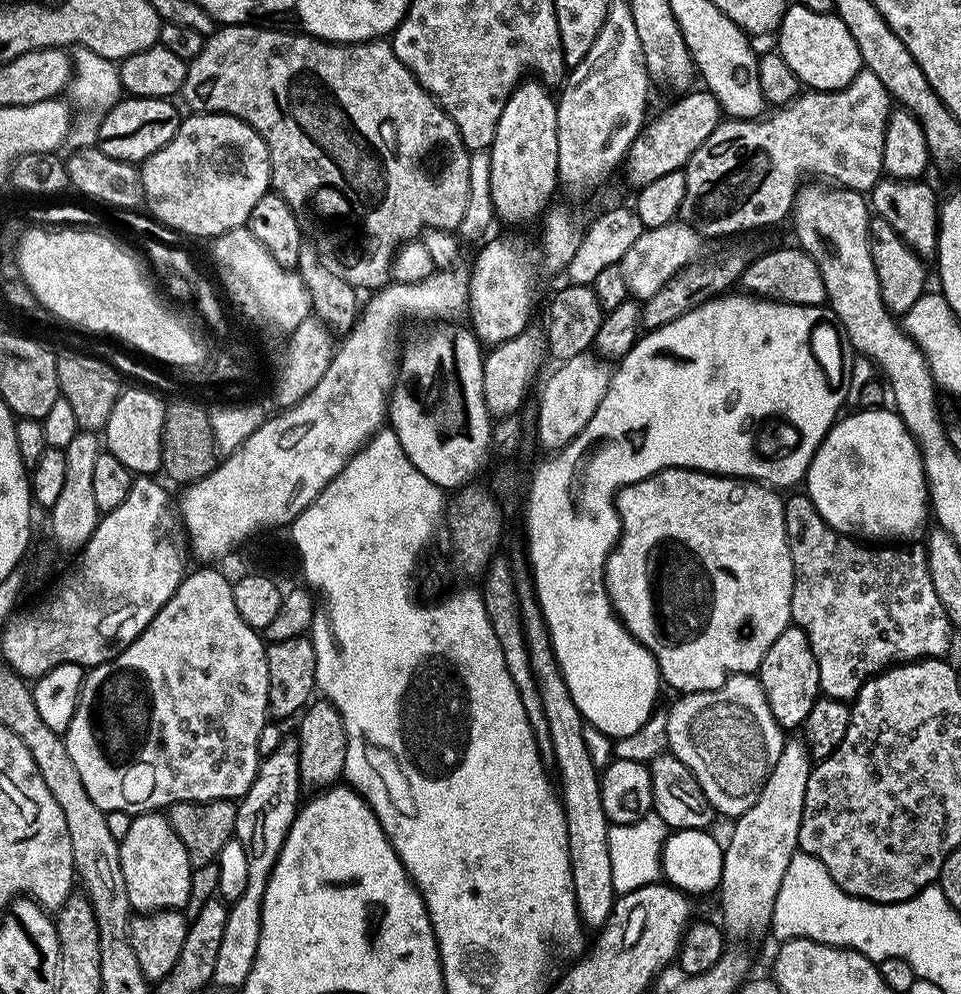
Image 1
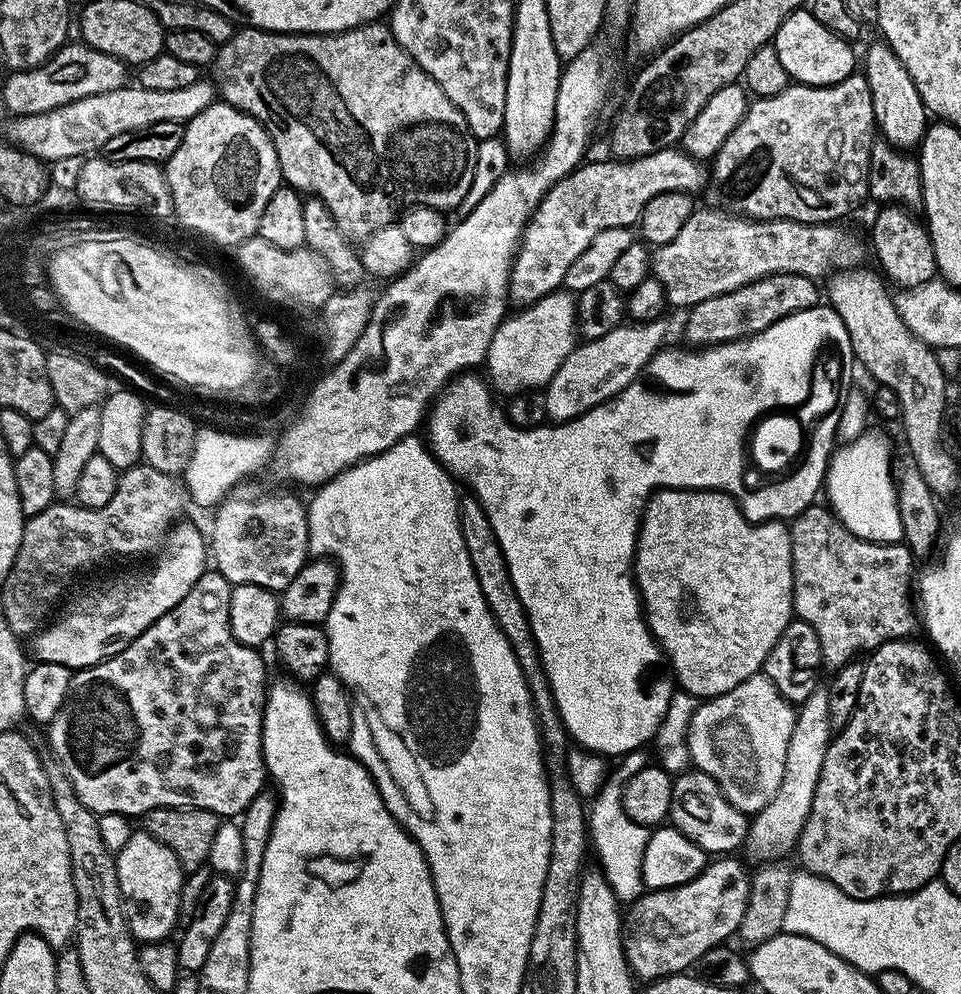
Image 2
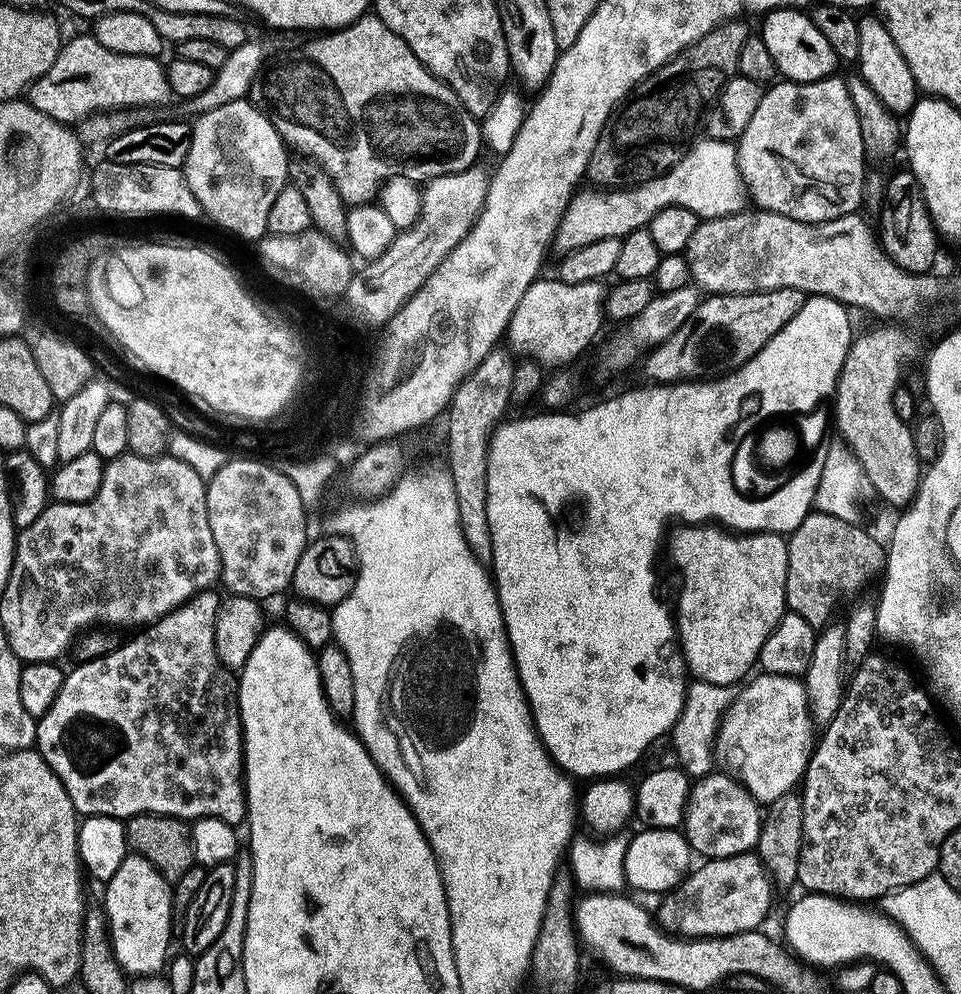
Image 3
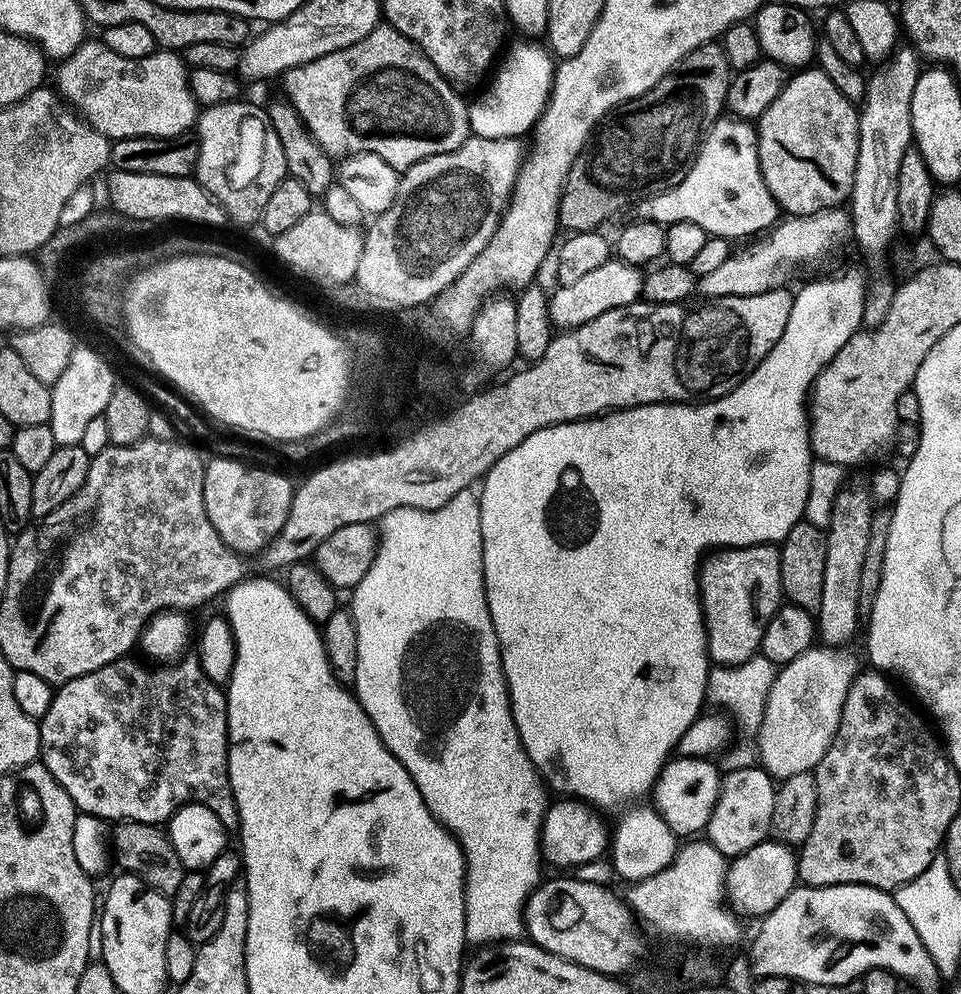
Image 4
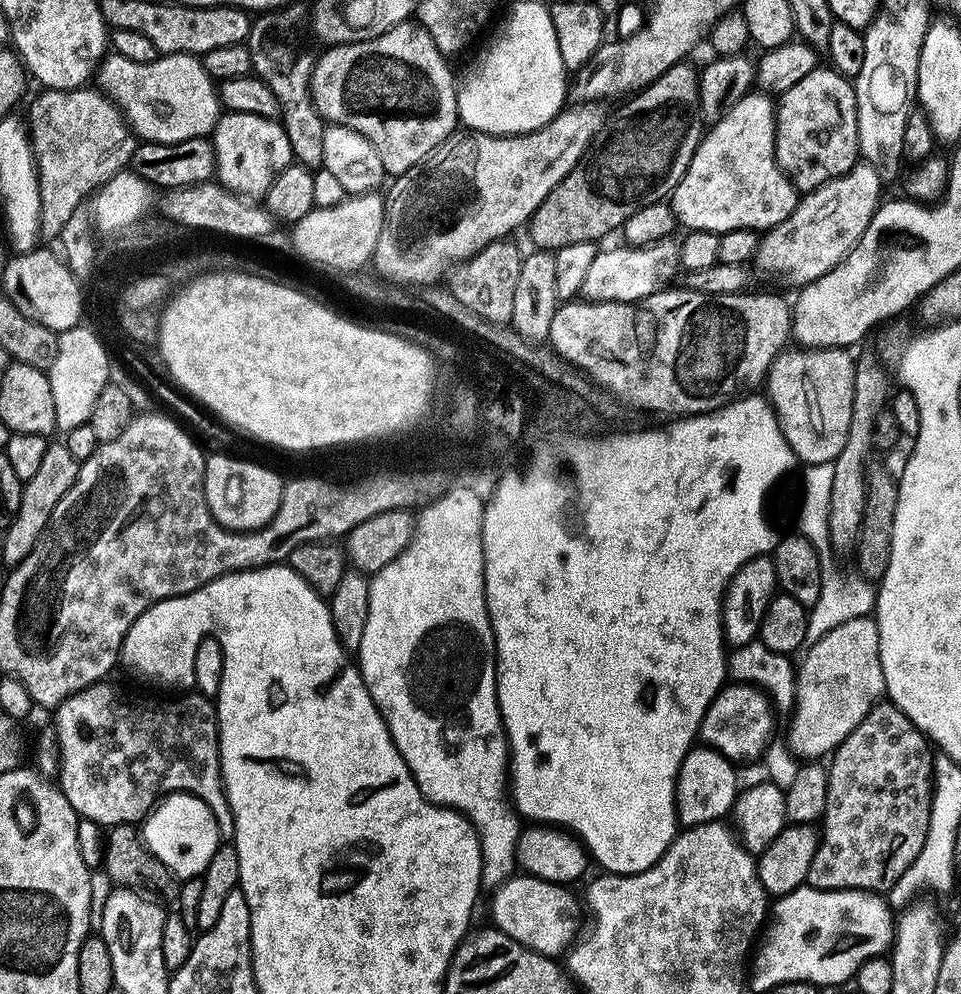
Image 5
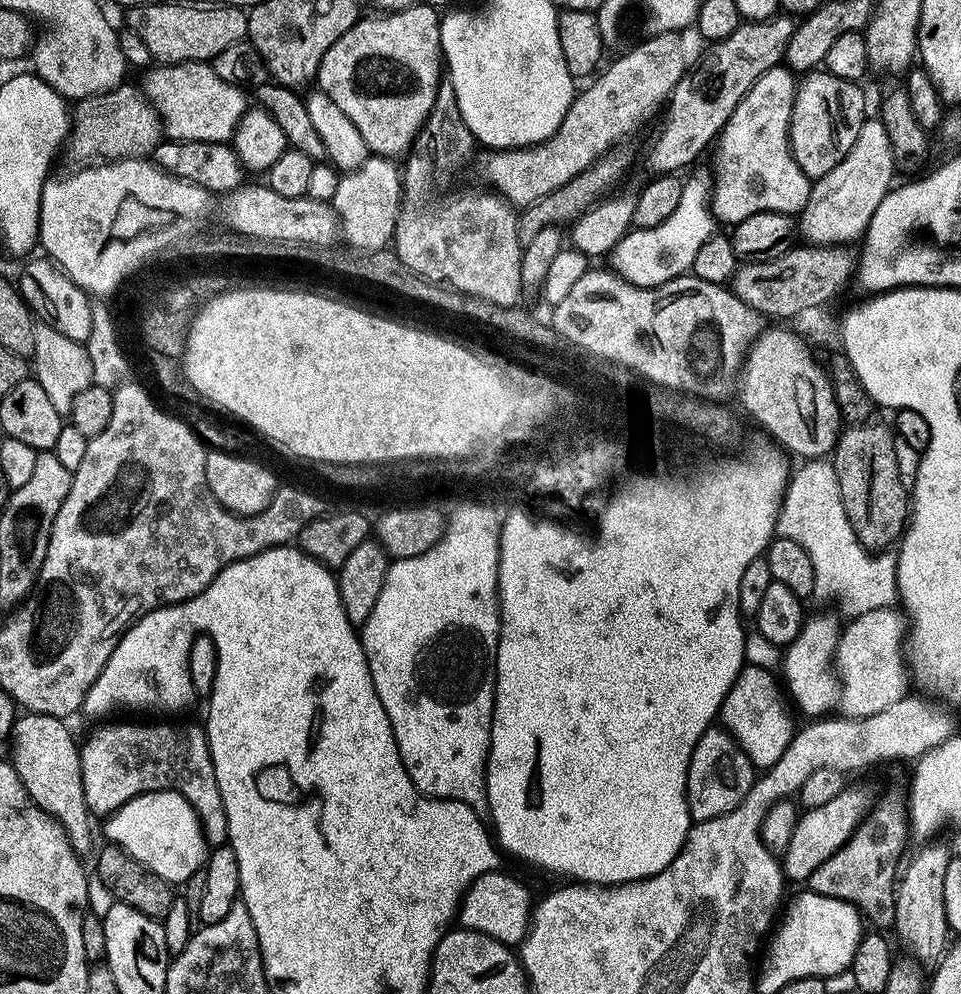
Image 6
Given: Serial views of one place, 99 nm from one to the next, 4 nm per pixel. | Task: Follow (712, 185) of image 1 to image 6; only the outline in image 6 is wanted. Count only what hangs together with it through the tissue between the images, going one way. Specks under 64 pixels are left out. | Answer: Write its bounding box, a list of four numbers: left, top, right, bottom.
[788,70,864,178]

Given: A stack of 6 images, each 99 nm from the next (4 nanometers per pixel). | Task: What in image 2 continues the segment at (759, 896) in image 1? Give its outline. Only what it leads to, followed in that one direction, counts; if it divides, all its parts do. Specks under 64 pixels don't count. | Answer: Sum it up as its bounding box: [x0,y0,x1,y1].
[744,688,834,864]

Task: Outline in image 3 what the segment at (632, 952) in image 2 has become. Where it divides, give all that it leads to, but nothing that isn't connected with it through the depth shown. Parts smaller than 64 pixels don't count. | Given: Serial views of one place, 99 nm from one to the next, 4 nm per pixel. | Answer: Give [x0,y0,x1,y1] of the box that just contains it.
[658,851,772,938]

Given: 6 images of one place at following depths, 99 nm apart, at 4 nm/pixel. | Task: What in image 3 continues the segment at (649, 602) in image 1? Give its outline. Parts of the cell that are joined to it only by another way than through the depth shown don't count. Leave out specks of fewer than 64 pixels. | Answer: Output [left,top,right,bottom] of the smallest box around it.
[666,522,787,685]

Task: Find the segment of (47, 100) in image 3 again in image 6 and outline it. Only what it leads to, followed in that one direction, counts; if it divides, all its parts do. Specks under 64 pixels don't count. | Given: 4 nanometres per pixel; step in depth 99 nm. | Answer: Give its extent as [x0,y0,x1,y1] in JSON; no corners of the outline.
[143,63,250,142]

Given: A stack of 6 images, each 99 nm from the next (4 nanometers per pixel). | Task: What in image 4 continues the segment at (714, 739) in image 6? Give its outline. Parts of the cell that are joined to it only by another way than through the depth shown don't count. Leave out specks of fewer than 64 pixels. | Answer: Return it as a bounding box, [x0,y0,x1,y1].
[650,756,722,837]

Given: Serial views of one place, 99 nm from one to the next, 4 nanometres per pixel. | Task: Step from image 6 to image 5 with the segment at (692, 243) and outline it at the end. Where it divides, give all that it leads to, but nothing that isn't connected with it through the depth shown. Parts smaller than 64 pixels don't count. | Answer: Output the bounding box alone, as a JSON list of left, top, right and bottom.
[582,239,681,304]

